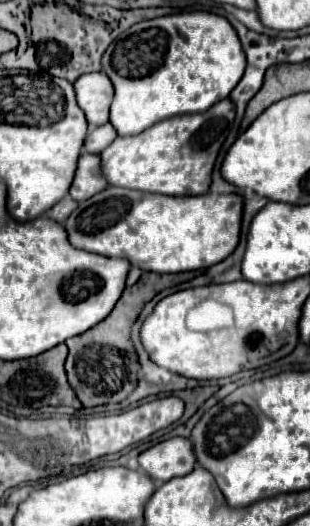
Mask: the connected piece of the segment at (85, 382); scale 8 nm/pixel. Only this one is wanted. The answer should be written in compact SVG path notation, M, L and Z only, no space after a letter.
M143 273L141 279L133 285L127 287L121 295L121 299L117 301L115 309L109 313L107 319L103 319L99 325L91 327L89 331L71 337L65 341L65 345L69 347L69 355L67 355L67 363L65 363L65 371L69 377L69 383L73 387L73 391L77 393L79 401L83 403L83 407L95 407L95 405L105 405L105 403L121 403L123 399L127 399L133 389L137 387L137 373L139 373L139 359L131 341L131 325L137 321L141 309L145 307L147 301L151 301L161 289L167 289L175 283L181 283L185 279L185 275L161 275L161 273Z

